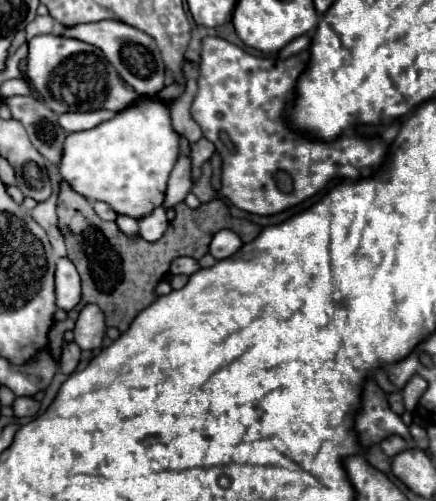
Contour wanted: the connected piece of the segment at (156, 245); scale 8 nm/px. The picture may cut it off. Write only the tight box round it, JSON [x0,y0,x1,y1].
[48,182,260,354]

